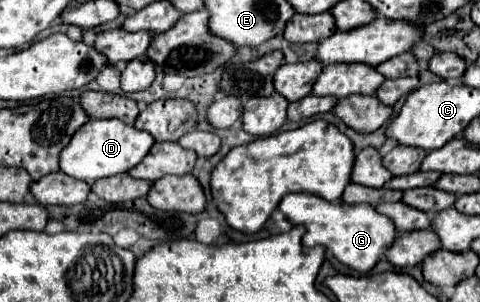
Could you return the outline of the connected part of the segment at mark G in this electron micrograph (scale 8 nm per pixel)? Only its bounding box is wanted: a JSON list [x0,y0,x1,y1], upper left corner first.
[279,193,397,273]

